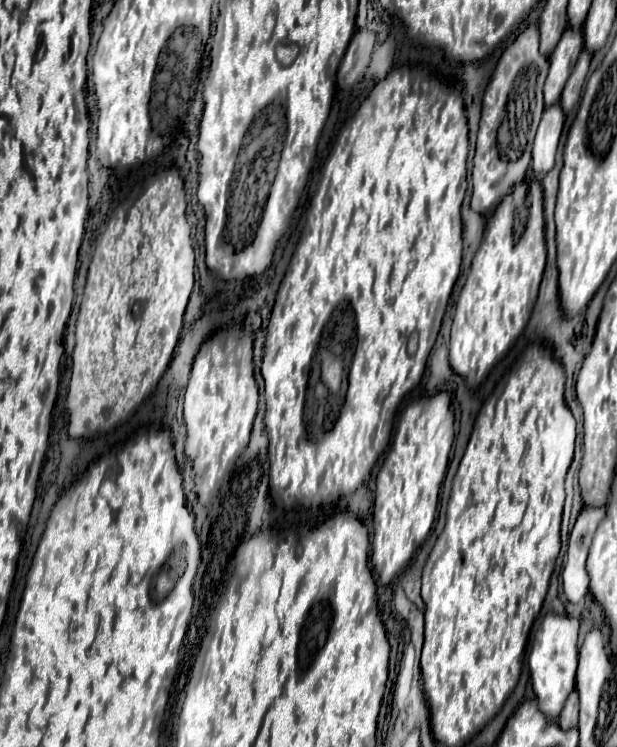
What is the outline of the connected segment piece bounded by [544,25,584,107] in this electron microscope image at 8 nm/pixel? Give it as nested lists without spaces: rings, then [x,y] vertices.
[[[570,25],[564,29],[556,49],[550,55],[550,73],[544,83],[544,103],[546,107],[558,103],[562,87],[566,79],[570,77],[570,71],[574,67],[574,59],[578,57],[578,51],[584,47],[582,31],[572,29]]]

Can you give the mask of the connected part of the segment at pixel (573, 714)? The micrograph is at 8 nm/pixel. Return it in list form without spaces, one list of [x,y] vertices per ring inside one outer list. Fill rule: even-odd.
[[[572,691],[564,703],[564,709],[558,717],[558,725],[562,729],[570,729],[570,727],[576,727],[578,723],[578,693]]]

